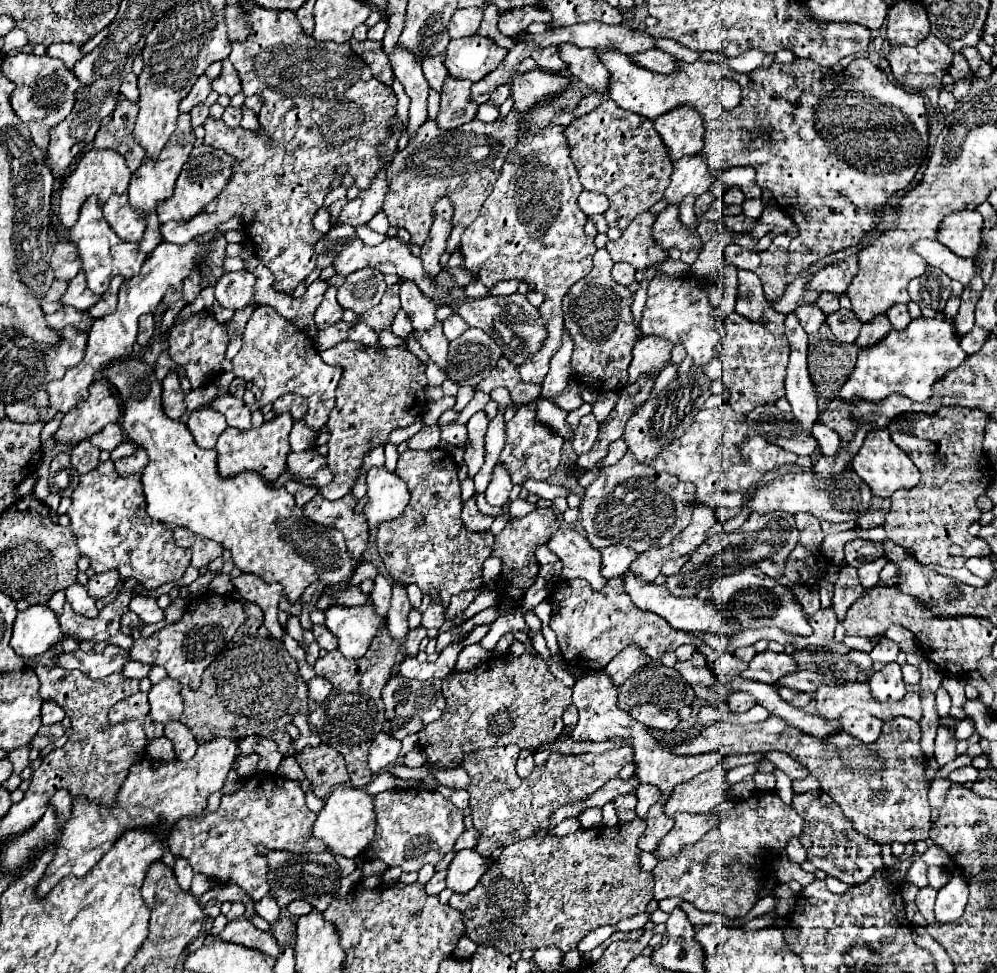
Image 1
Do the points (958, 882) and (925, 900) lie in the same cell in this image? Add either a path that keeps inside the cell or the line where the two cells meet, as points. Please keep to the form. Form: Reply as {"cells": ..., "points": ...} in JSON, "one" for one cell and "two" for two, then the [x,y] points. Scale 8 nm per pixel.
{"cells":"two","points":[[935,921],[934,908],[937,891]]}

